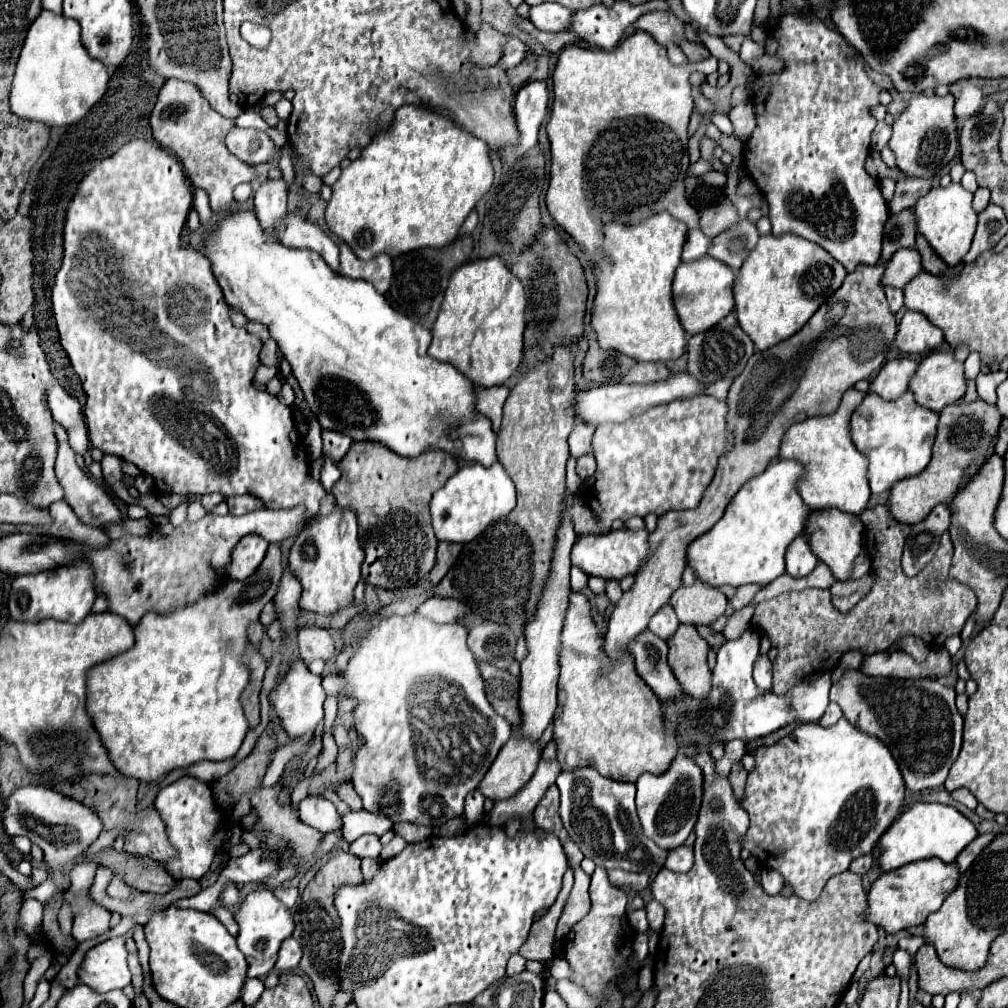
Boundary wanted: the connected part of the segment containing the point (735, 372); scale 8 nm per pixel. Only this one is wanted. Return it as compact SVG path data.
M730 313L716 327L690 337L690 341L688 341L688 373L692 373L694 377L698 377L702 383L708 383L708 385L712 385L714 381L724 379L724 377L738 377L740 371L746 367L748 359L752 357L752 353L754 353L752 339L740 329L736 315Z

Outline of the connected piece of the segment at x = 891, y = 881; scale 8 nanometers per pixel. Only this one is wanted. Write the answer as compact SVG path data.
M940 859L908 863L900 869L888 871L872 883L872 889L868 893L866 915L874 925L884 927L888 933L922 925L926 921L926 915L938 911L942 907L942 901L950 895L950 891L956 889L958 877L958 869L952 863L942 863Z

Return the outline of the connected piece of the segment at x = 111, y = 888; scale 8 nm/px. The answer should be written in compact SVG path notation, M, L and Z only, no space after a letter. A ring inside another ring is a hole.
M114 875L114 877L112 877L112 883L108 885L108 895L118 897L118 899L128 899L128 895L130 895L132 891L134 891L134 889L132 889L130 885L126 885L126 883L120 879L120 875Z

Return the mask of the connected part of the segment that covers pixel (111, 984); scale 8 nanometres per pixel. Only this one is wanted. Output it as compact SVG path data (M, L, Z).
M110 937L92 947L78 969L78 977L84 985L98 993L112 989L124 989L132 983L132 973L126 963L124 937Z

